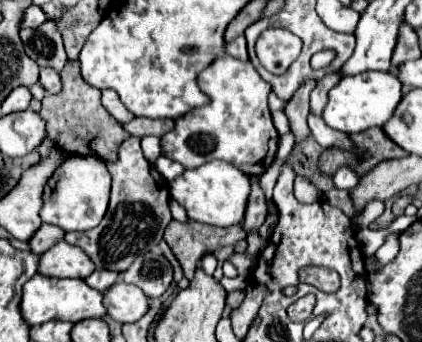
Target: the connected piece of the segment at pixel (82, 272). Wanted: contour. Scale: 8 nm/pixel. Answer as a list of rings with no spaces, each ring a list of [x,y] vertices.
[[[58,242],[50,252],[40,256],[38,272],[52,278],[88,278],[94,272],[94,262],[86,258],[78,246],[68,242]]]

